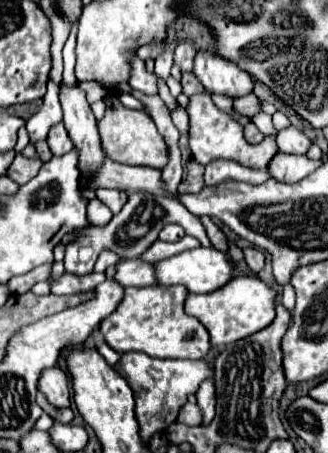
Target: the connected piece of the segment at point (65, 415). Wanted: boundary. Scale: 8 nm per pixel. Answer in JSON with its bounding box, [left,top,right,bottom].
[36,391,74,424]

